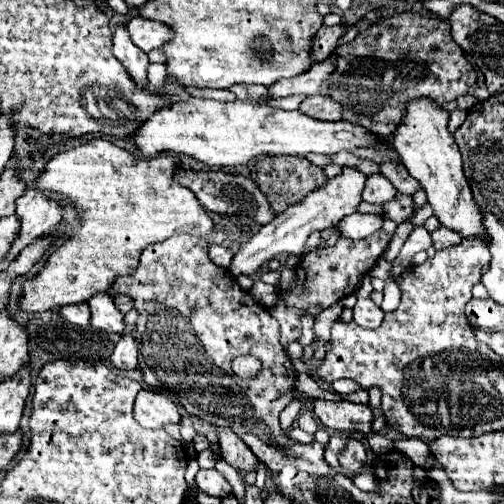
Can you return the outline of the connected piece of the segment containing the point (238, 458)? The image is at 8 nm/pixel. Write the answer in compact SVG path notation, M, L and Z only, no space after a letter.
M217 429L217 437L221 445L221 455L233 469L237 469L239 473L257 471L255 455L249 451L249 447L245 447L245 443L237 435L233 435L231 429Z

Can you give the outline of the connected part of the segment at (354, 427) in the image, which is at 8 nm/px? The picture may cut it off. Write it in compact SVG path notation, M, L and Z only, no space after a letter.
M315 399L317 419L333 431L351 431L367 435L371 431L373 411L367 405L357 405L349 401L323 401Z

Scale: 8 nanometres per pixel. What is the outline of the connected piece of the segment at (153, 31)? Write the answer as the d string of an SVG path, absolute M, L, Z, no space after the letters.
M133 17L127 23L127 29L131 33L131 41L145 53L149 53L151 49L159 49L173 39L173 31L167 25L143 17Z

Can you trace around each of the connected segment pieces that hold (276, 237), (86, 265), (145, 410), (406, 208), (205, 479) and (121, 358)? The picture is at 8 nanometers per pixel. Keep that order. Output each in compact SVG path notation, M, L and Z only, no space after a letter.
M345 167L341 175L329 179L323 187L319 187L317 191L309 193L301 203L287 207L281 215L277 215L271 223L263 225L255 235L251 235L251 239L241 245L239 253L233 257L233 263L229 267L229 271L233 275L253 275L257 273L267 261L271 261L277 255L301 255L307 237L313 231L323 231L329 227L337 227L337 223L355 213L361 199L361 191L363 191L363 183L365 183L365 175L361 175L359 171Z
M101 137L47 161L35 187L71 197L83 225L65 245L49 255L35 279L23 283L23 309L41 313L85 303L97 293L107 293L119 277L133 273L147 245L165 241L175 233L207 237L215 231L213 219L195 193L175 181L179 163L173 155L157 155L147 161Z
M151 389L139 391L139 395L135 399L133 417L145 429L161 429L167 423L181 421L181 413L179 413L177 405L171 399L167 399L165 395L151 391Z
M397 195L395 199L391 199L389 203L385 203L385 213L389 219L393 219L395 223L401 223L405 221L407 217L413 215L413 209L411 209L411 197L409 195Z
M199 469L197 477L195 477L199 489L207 495L213 497L225 497L231 493L231 485L229 481L217 471L217 469Z
M123 333L121 339L119 339L119 343L115 345L115 351L111 355L111 363L113 363L113 367L117 367L121 371L131 371L131 369L139 367L137 355L139 355L137 341L131 335Z

